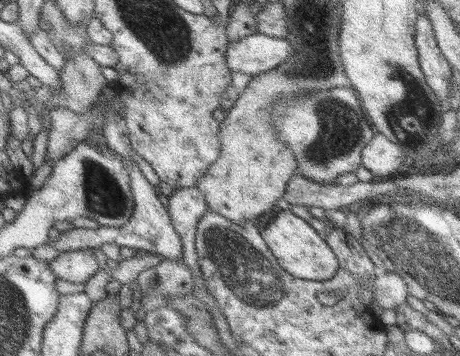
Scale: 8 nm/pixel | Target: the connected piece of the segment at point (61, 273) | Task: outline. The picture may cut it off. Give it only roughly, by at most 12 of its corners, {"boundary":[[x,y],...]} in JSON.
{"boundary":[[93,248],[64,251],[47,263],[77,285],[100,269]]}

